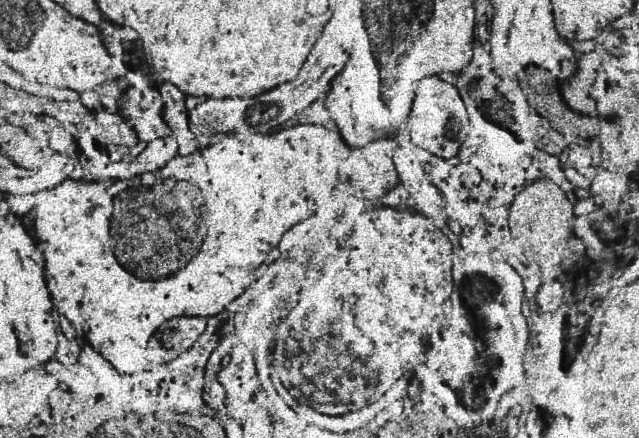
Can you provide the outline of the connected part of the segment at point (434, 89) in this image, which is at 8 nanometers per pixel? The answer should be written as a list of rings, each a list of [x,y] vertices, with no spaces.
[[[433,76],[421,82],[419,92],[411,104],[411,114],[409,114],[409,134],[411,134],[411,144],[441,156],[441,158],[451,158],[459,150],[459,130],[463,126],[463,104],[459,100],[457,90],[443,82],[441,78]]]

